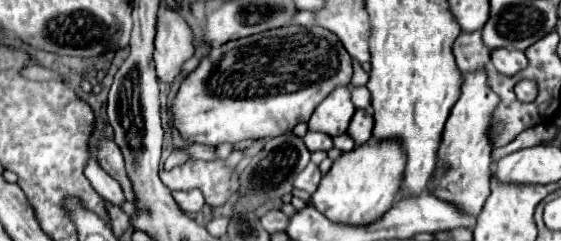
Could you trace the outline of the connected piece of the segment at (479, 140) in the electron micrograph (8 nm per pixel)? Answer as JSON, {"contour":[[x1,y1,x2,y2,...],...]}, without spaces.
{"contour":[[486,72,464,74,462,96,452,106,446,120,442,140,438,146,438,164,434,178,430,178,430,194,438,200,456,204,464,214,480,214,486,198,490,196,490,174,492,174,492,144,488,140,488,126,498,106,498,96,486,84]]}

